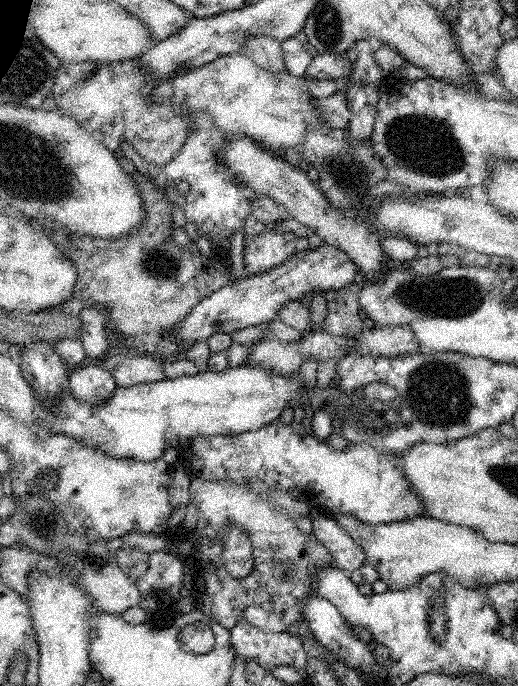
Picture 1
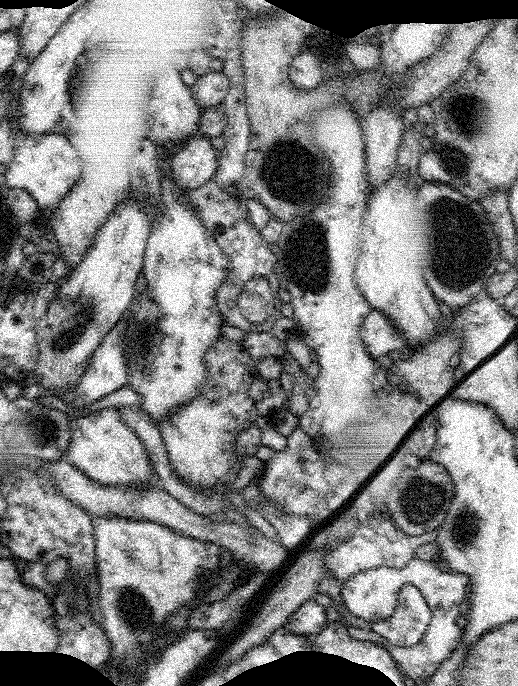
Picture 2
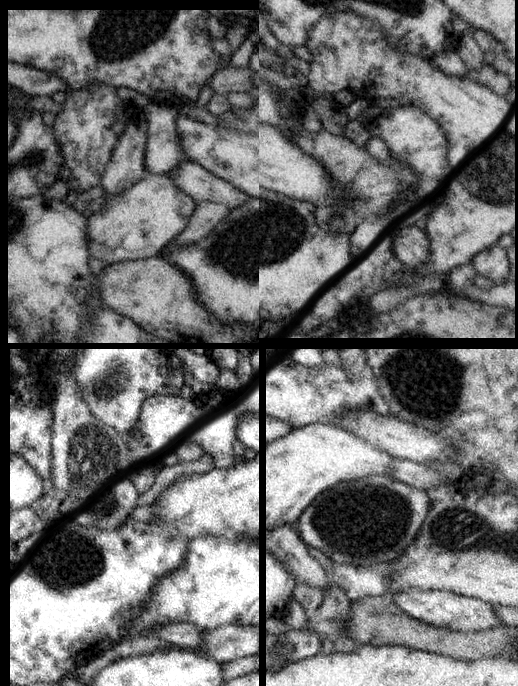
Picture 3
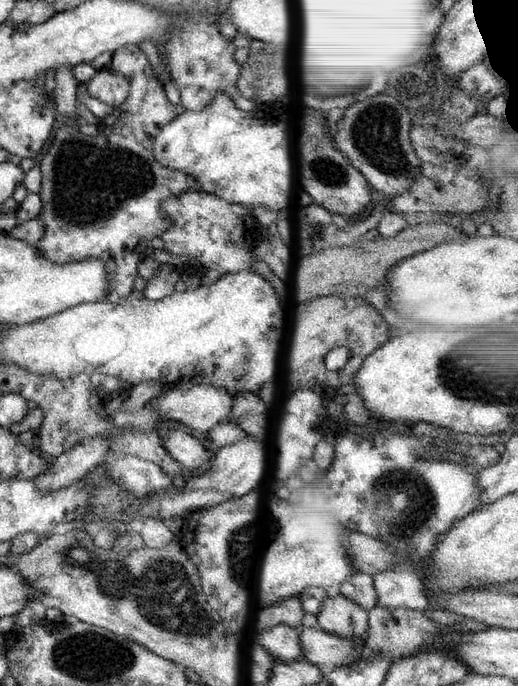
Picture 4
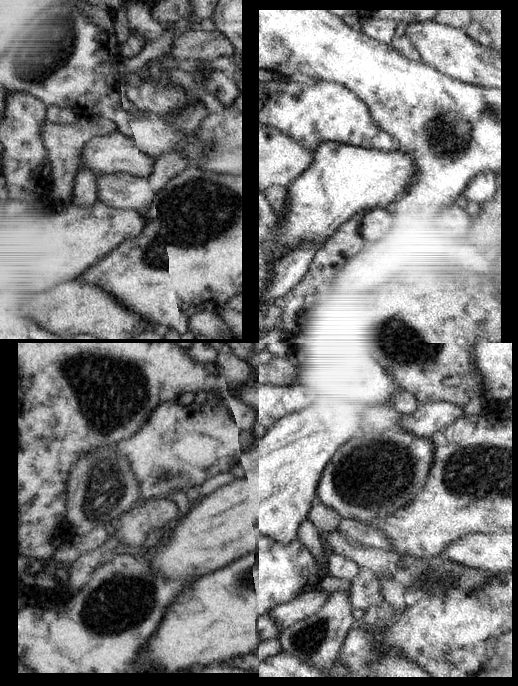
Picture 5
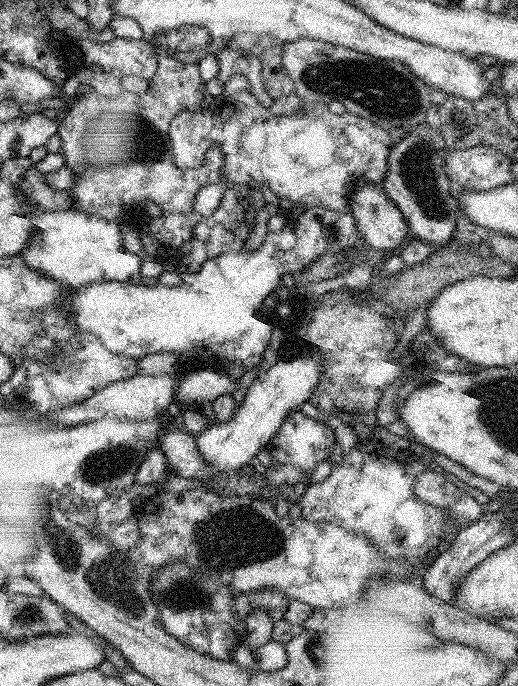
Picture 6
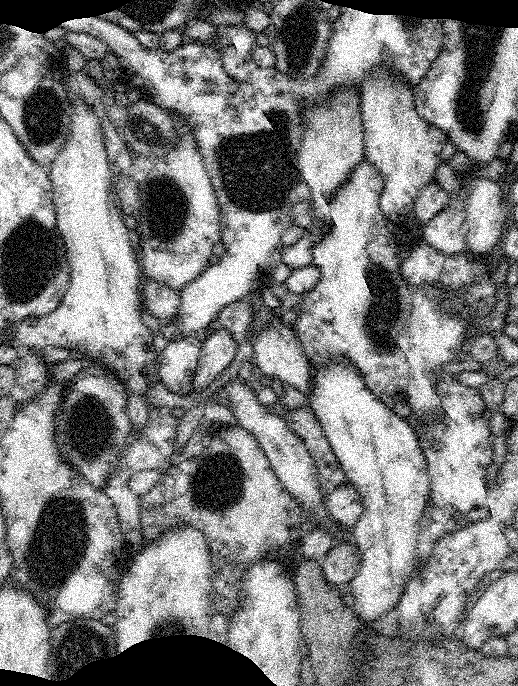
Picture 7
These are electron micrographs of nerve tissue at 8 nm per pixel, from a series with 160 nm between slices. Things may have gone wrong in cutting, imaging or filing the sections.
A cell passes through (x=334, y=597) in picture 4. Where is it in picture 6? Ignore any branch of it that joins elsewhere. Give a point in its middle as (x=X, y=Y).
(x=86, y=576)

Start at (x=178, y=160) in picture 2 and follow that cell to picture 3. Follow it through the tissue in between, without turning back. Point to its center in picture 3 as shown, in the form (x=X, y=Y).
(x=411, y=245)

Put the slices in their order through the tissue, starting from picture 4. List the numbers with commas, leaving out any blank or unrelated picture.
4, 6, 1, 7, 5, 3, 2

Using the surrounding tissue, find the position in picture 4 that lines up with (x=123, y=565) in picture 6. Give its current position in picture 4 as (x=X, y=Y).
(x=183, y=586)

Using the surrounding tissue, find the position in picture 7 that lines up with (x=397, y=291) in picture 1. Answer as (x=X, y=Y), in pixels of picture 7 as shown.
(x=171, y=238)

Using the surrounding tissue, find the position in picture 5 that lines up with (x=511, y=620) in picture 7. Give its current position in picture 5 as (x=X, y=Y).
(x=441, y=35)

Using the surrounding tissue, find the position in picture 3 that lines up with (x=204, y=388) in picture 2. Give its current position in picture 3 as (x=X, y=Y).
(x=237, y=302)

